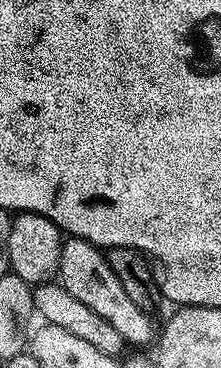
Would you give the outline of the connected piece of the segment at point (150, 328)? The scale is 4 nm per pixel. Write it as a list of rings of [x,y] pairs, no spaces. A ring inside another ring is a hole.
[[[67,237],[61,247],[57,281],[65,291],[69,291],[69,295],[73,295],[73,299],[85,303],[85,307],[90,307],[96,315],[101,315],[101,319],[107,320],[128,346],[147,345],[150,341],[152,344],[156,340],[157,325],[155,327],[151,322],[152,314],[129,299],[125,287],[121,287],[117,275],[113,275],[113,267],[109,267],[106,252],[98,245],[91,245],[79,237]]]

